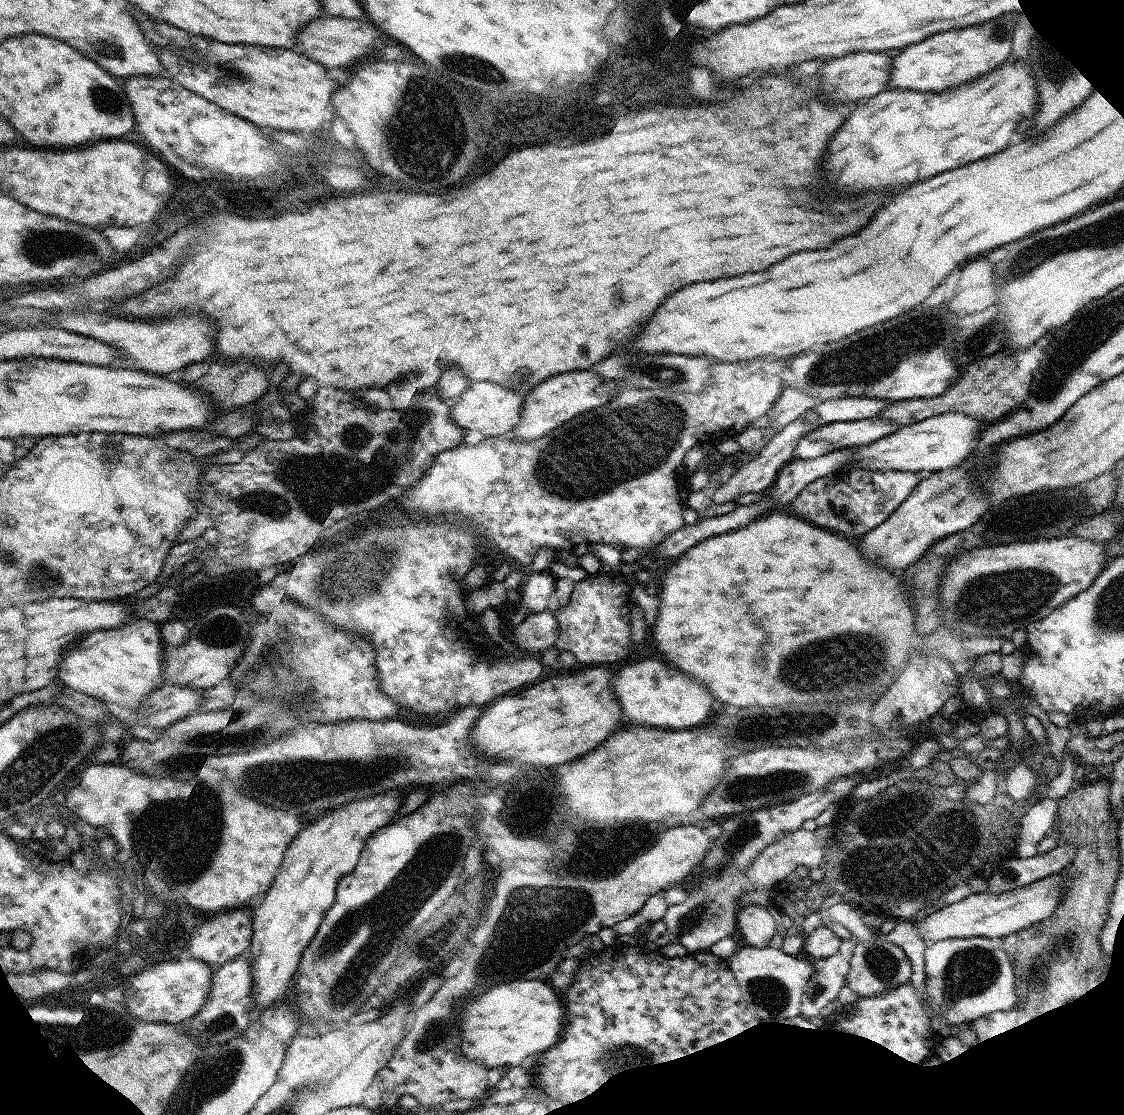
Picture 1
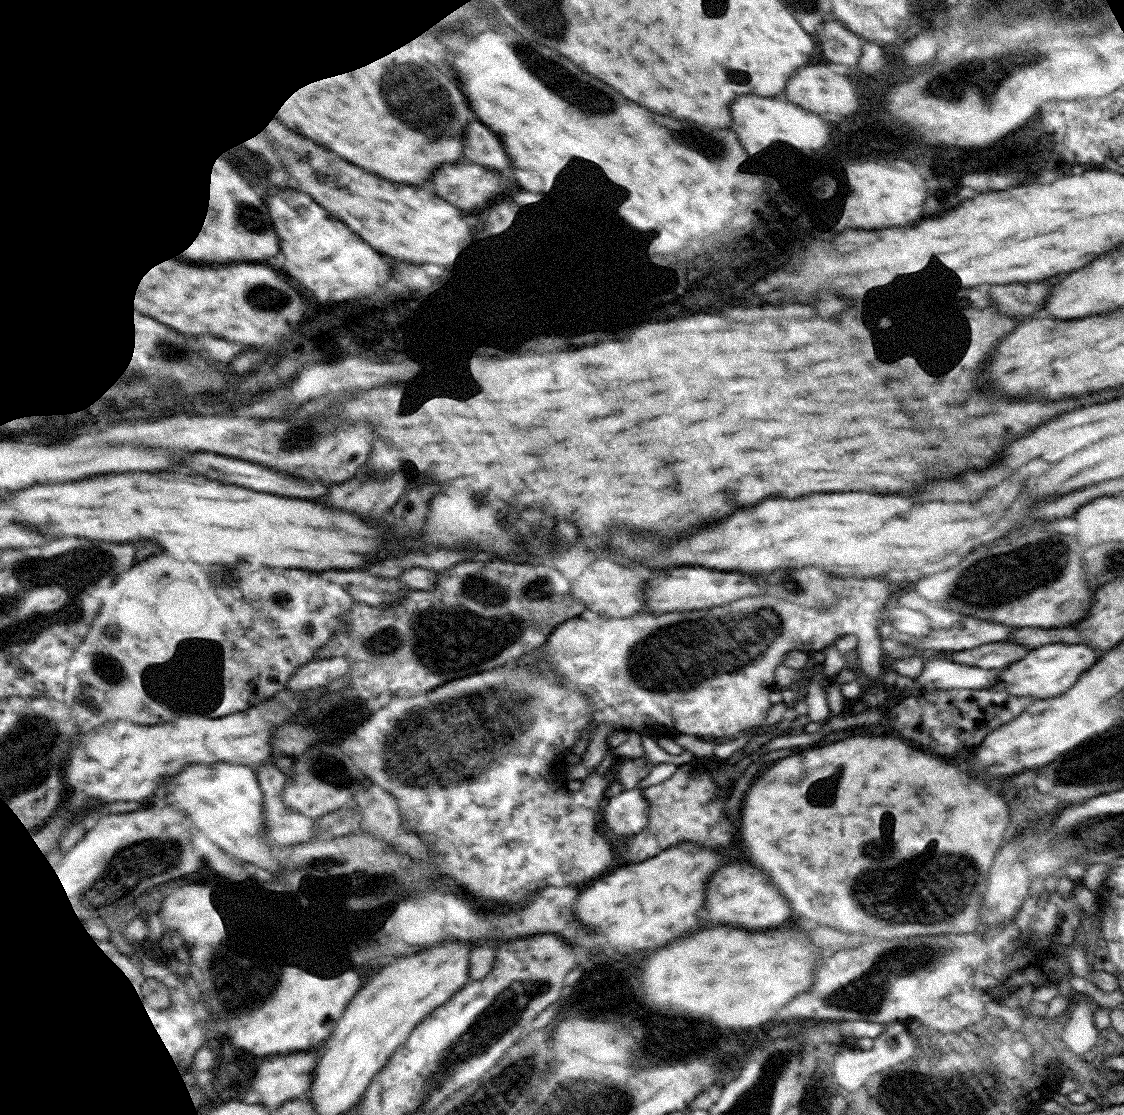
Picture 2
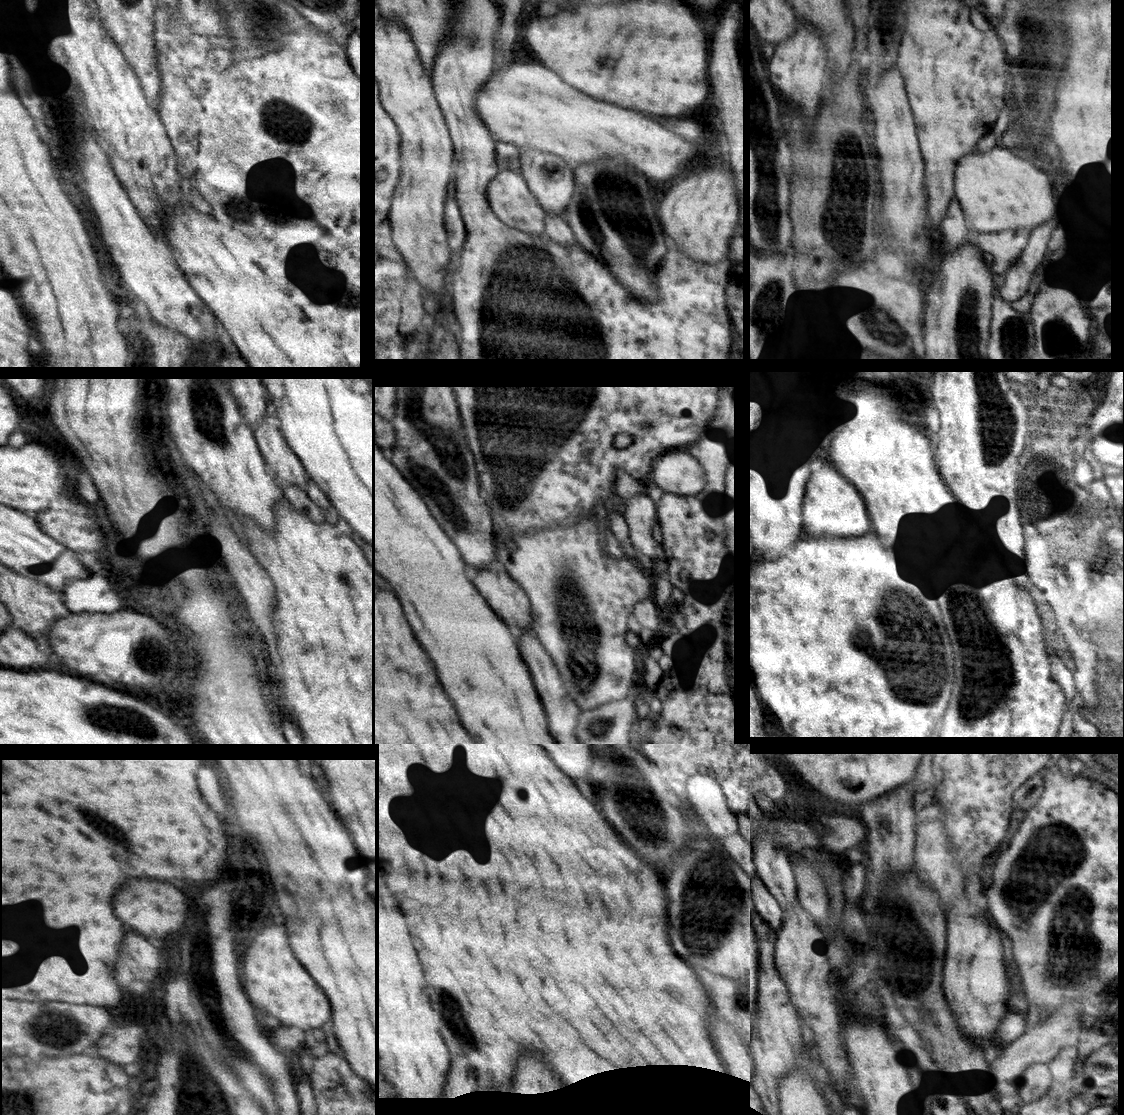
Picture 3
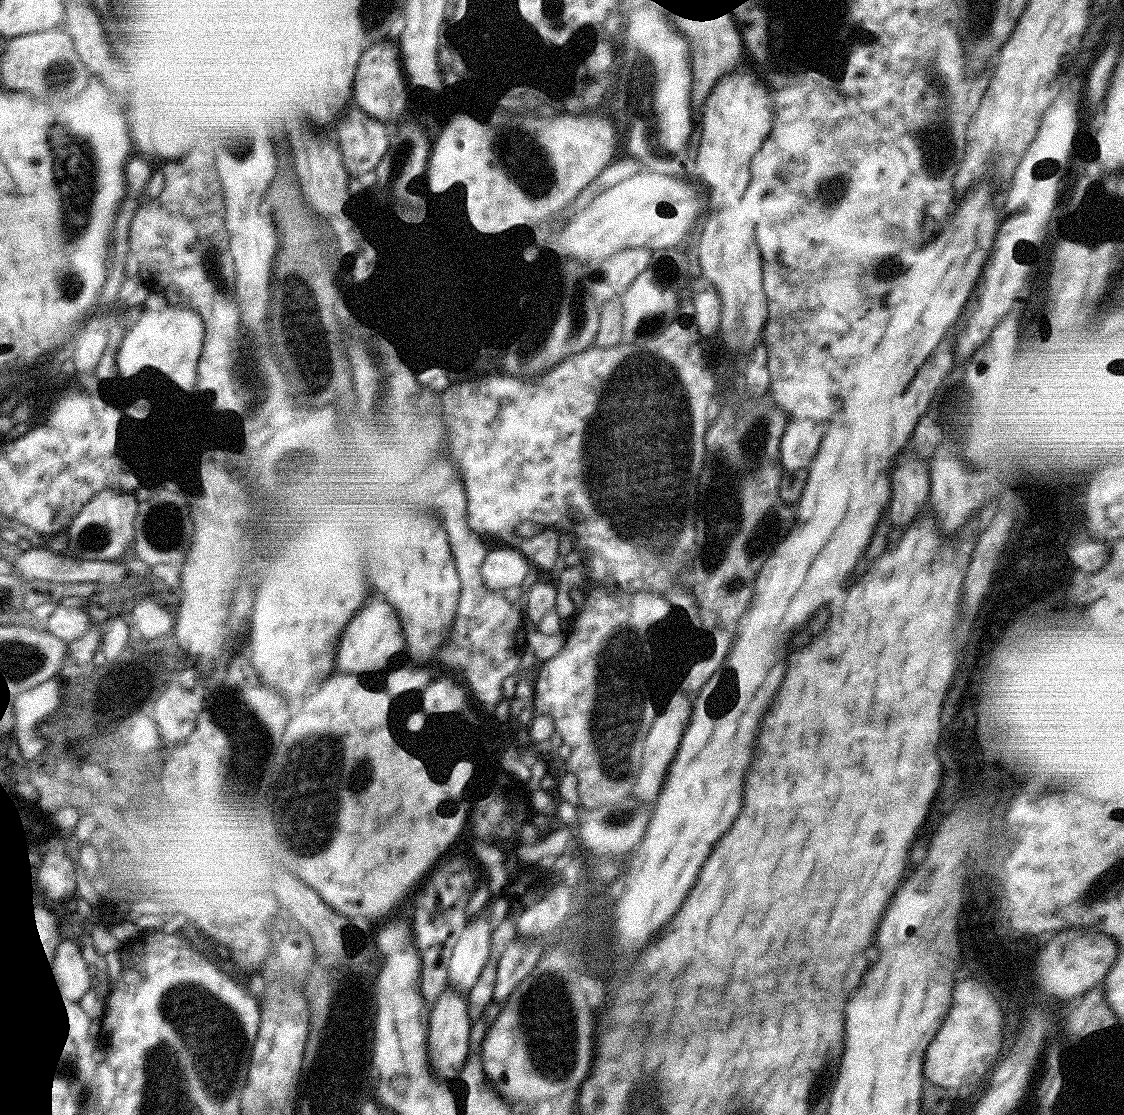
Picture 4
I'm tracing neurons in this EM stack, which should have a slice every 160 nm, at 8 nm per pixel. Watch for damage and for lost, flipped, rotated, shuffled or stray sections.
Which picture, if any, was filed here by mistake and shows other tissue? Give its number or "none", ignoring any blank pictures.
none

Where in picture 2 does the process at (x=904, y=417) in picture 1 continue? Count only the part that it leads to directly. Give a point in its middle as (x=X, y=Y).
(x=1116, y=604)

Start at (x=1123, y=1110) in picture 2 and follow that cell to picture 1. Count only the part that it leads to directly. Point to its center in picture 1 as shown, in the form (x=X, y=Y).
(x=994, y=915)

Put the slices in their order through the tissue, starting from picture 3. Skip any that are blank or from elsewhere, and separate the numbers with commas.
3, 4, 2, 1

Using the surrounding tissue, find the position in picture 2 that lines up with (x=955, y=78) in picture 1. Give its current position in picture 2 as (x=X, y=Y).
(x=1088, y=320)

